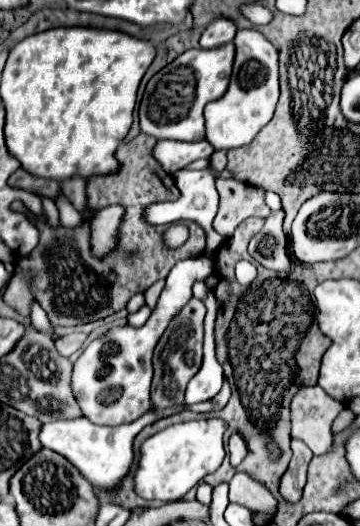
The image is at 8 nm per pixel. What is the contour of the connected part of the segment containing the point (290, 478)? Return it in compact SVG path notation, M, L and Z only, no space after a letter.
M291 440L291 448L293 448L293 458L291 464L287 468L287 472L281 478L281 494L285 500L295 502L301 496L301 490L305 486L305 474L307 474L307 464L311 460L311 450L307 448L307 444L303 444L303 440Z

